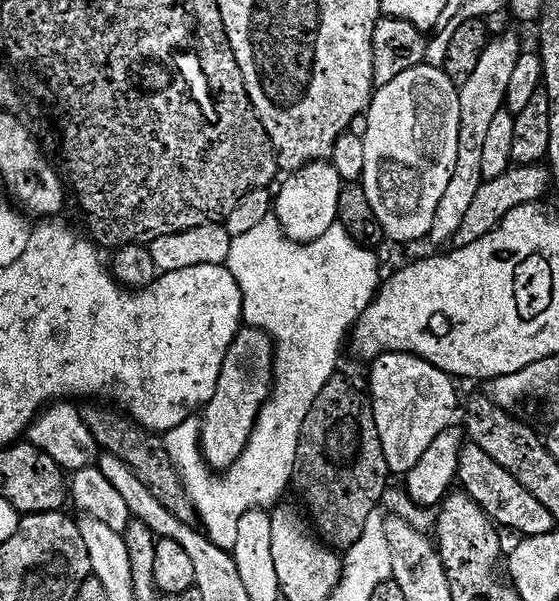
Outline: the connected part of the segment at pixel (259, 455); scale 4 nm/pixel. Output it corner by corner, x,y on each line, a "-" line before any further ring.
272,215
264,218
252,231
232,238
226,268
232,272
242,291
244,321
251,328
264,330
271,337
274,346
272,395
259,413
247,447
222,476
209,469
205,462
200,450
201,420
197,416
189,417
162,437
166,453
186,487
187,497
191,499
205,536
219,549
232,551
237,543
238,522
242,515
254,509
273,508
282,499
280,497
286,487
289,488
293,471
296,469
302,423
305,422
314,399
318,399
322,387
326,387
326,383
337,376
336,364
340,361
340,352
346,349
352,327
364,314
382,284
380,261
372,253
375,252
369,246
360,245
347,231
339,227
326,231
322,239
314,239
307,245
297,245
295,241
285,237
279,221

